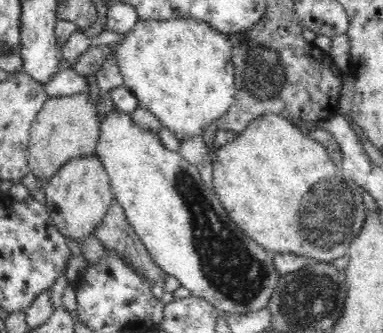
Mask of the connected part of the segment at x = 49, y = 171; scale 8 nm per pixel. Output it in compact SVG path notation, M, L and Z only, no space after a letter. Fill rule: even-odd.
M88 92L72 96L49 97L31 125L28 143L28 166L40 180L52 178L64 163L82 156L94 155L100 136L101 120L96 102Z

